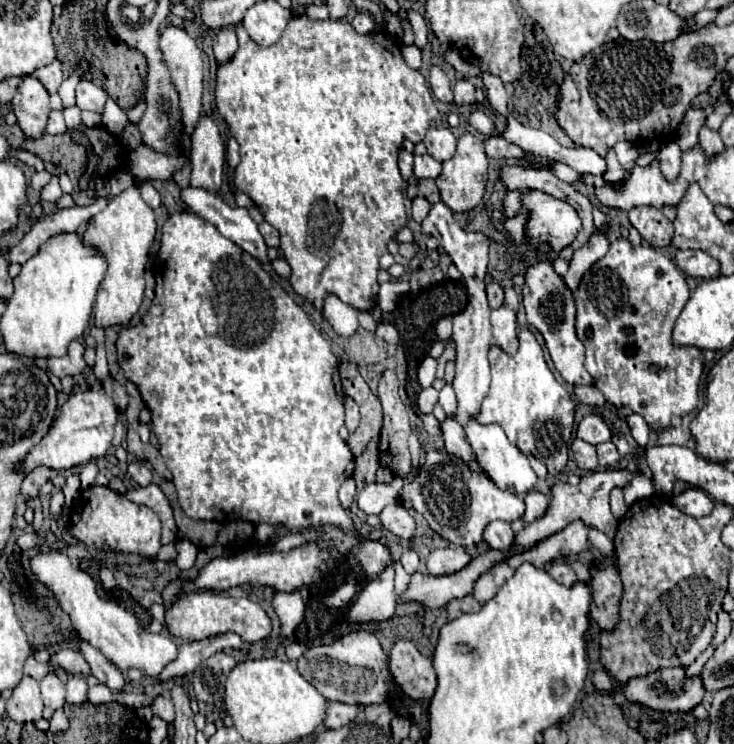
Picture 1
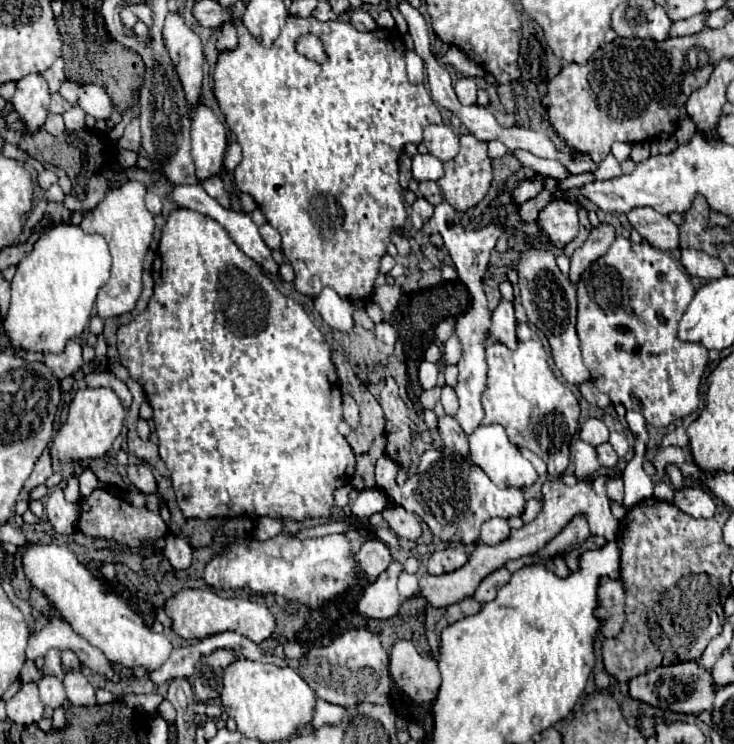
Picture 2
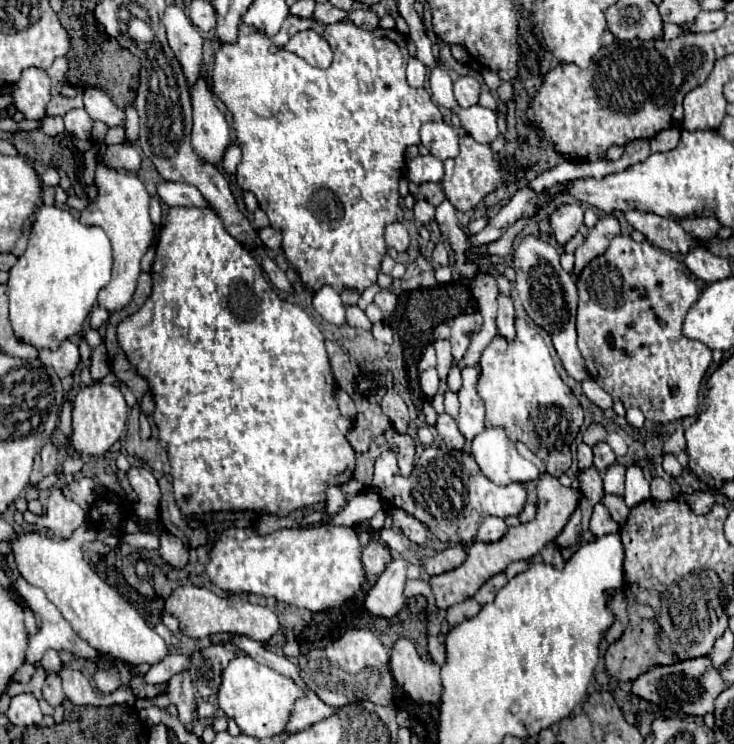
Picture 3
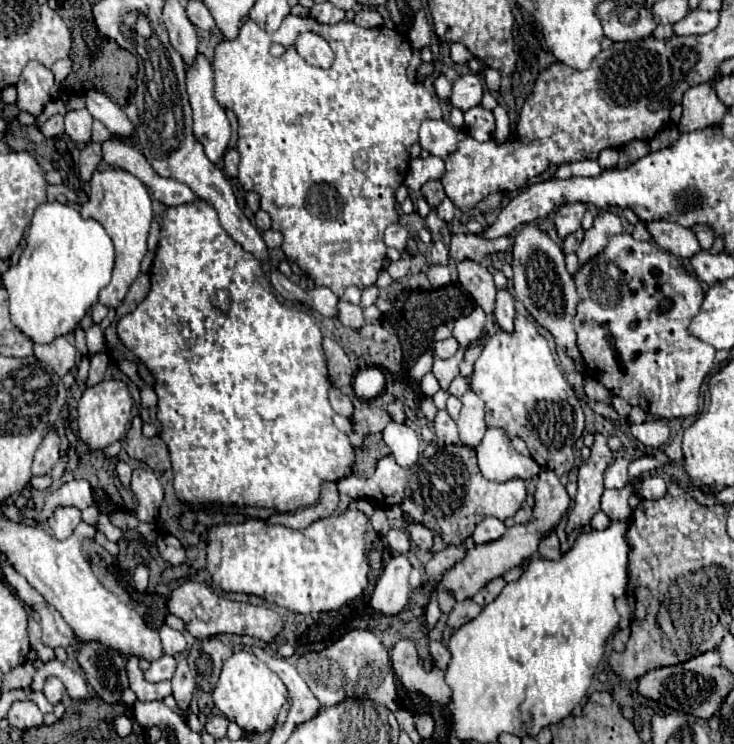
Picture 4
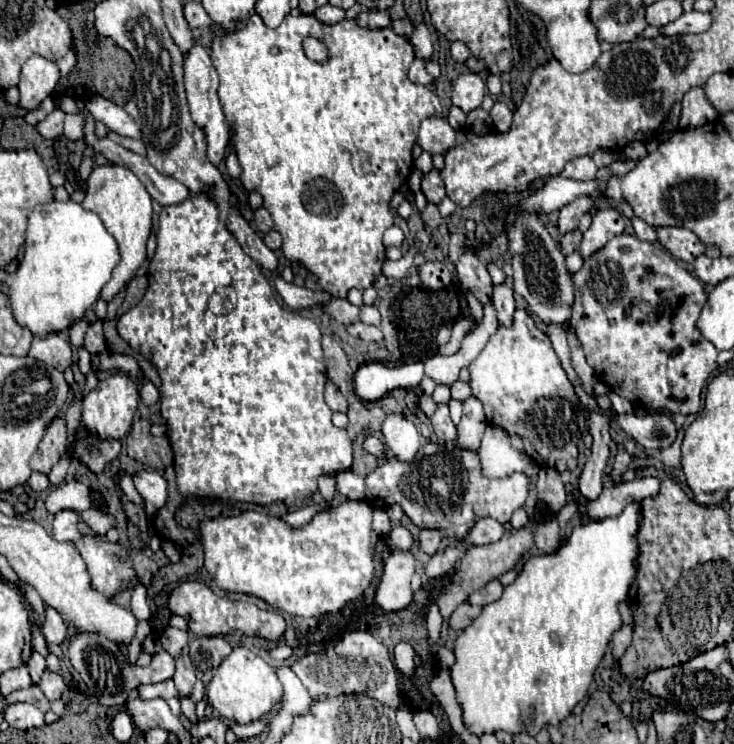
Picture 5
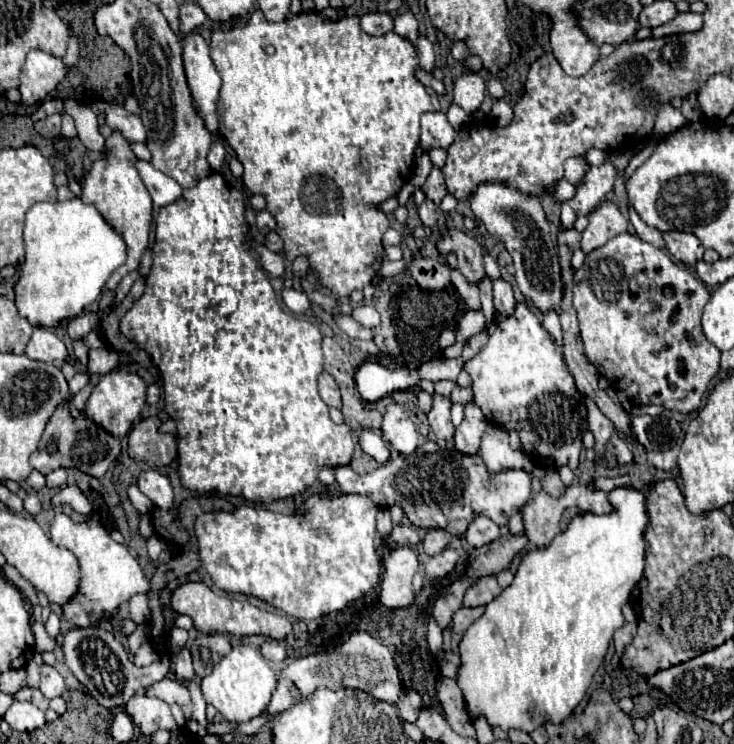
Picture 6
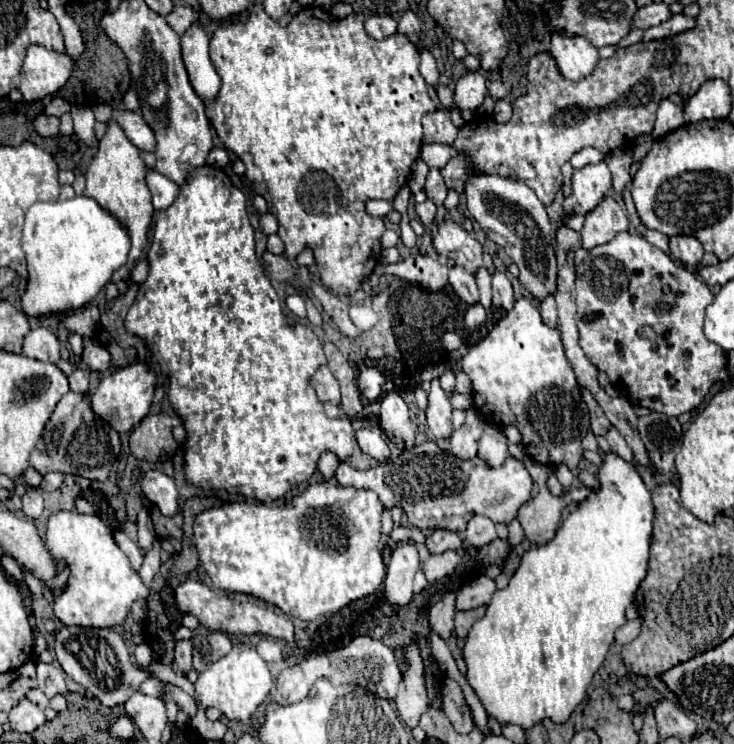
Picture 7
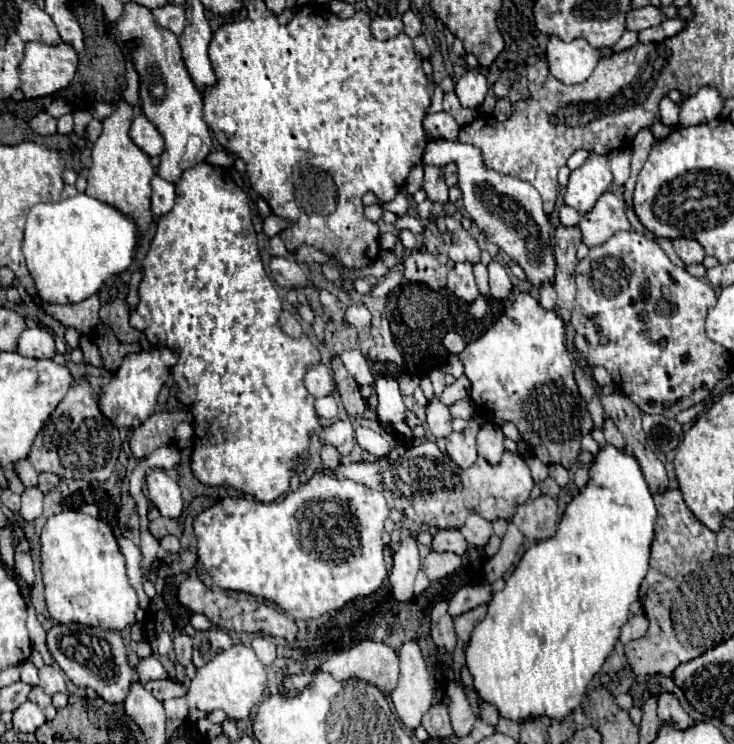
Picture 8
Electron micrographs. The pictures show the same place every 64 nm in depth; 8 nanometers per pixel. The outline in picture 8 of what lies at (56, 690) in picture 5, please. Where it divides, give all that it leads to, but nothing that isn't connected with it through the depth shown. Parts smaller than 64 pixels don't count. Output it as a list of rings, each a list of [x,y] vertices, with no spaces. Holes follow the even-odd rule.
[[[50,664],[40,668],[40,686],[54,696],[56,692],[66,692],[66,674],[58,664]]]

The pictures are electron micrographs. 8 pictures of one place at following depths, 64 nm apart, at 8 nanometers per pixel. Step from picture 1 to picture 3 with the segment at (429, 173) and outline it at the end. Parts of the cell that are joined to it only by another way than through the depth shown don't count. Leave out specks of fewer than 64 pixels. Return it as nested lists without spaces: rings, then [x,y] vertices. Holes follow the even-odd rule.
[[[416,156],[407,161],[407,179],[416,186],[424,182],[440,182],[444,176],[444,164],[436,156]]]

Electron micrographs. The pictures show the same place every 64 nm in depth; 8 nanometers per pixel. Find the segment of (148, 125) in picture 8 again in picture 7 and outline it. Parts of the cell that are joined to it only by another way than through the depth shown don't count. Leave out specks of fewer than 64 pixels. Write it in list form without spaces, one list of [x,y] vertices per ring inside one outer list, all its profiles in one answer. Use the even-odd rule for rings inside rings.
[[[114,110],[112,118],[122,126],[122,130],[126,132],[128,140],[146,152],[154,152],[156,150],[156,136],[150,130],[150,126],[144,122],[140,112],[130,112],[130,110]]]

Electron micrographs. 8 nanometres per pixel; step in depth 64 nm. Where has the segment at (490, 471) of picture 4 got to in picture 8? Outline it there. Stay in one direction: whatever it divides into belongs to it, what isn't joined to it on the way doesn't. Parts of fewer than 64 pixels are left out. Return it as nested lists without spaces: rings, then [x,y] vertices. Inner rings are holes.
[[[484,424],[476,436],[476,446],[478,446],[478,454],[482,458],[486,458],[490,464],[498,464],[500,456],[504,452],[504,434],[498,426],[494,424]]]

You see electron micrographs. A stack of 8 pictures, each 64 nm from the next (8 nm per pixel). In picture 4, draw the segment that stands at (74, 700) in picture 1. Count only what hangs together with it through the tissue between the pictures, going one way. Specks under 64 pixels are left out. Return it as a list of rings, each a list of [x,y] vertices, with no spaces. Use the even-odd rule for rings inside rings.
[[[56,658],[50,660],[50,662],[46,662],[42,668],[36,670],[30,688],[32,688],[32,690],[42,690],[44,678],[48,678],[48,676],[52,676],[52,674],[62,680],[66,692],[72,700],[86,700],[86,698],[90,696],[90,690],[88,690],[88,684],[84,682],[84,678],[82,678],[80,674],[76,674],[76,672],[66,666],[66,664],[58,662]]]

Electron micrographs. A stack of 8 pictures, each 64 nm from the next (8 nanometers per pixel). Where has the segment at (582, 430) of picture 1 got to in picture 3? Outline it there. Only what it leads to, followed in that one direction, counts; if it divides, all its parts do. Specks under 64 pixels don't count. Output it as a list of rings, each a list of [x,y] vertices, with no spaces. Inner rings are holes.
[[[592,424],[586,432],[584,432],[584,442],[588,444],[588,446],[594,446],[594,444],[598,444],[600,440],[604,440],[606,438],[606,430],[602,428],[602,426],[598,426],[598,424]]]

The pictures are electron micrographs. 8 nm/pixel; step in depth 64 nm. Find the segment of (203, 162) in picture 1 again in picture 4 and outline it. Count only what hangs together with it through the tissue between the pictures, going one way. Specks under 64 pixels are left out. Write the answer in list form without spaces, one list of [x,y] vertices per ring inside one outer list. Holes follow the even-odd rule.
[[[198,54],[194,58],[194,62],[188,66],[188,70],[186,70],[186,90],[188,90],[190,106],[192,106],[192,112],[194,112],[194,132],[196,132],[198,140],[204,144],[204,152],[206,152],[208,160],[210,162],[220,162],[224,152],[226,152],[226,146],[230,142],[232,130],[230,130],[230,122],[226,118],[224,108],[214,98],[214,70],[212,70],[212,64],[208,62],[208,58],[204,54]]]

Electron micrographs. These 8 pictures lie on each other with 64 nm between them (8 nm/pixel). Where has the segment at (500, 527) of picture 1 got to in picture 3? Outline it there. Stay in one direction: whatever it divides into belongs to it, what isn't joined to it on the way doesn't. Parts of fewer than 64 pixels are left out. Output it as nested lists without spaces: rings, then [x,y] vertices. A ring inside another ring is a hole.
[[[488,516],[488,518],[482,520],[482,524],[478,528],[476,542],[496,542],[496,540],[500,540],[506,534],[506,530],[508,530],[508,526],[504,524],[502,518]]]

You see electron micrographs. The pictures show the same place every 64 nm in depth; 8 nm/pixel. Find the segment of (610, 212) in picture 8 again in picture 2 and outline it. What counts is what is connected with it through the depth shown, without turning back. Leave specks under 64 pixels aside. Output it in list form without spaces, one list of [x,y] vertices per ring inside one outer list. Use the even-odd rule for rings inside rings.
[[[598,224],[596,228],[592,228],[588,240],[574,250],[572,254],[572,266],[570,266],[570,280],[578,282],[580,274],[600,256],[604,256],[604,252],[610,248],[612,240],[616,238],[616,230],[612,224]]]

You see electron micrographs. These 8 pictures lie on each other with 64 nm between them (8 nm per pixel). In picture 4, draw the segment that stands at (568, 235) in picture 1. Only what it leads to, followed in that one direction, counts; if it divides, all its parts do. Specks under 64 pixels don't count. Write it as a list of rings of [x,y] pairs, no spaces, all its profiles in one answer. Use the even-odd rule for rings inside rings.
[[[582,202],[564,204],[556,212],[556,230],[558,230],[558,236],[564,238],[564,236],[576,232],[580,228],[580,220],[582,220],[584,212],[586,212],[586,204],[582,204]]]

